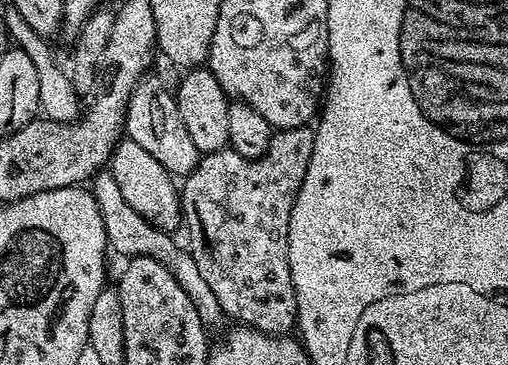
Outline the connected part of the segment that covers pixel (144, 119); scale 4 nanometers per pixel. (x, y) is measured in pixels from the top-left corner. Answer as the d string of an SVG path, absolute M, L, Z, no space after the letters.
M154 73L143 77L130 94L124 135L150 153L173 177L191 175L198 165L200 152L184 126L184 117L180 117L177 98L172 94L171 88L169 91Z

